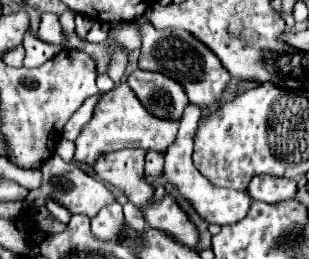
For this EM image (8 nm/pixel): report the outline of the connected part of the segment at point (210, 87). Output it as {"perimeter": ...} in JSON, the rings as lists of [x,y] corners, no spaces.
{"perimeter":[[[136,18],[136,22],[140,24],[142,32],[142,54],[138,60],[140,70],[160,72],[170,78],[176,78],[176,82],[184,86],[188,100],[200,108],[206,108],[220,100],[230,82],[230,74],[224,70],[222,62],[212,54],[212,50],[208,50],[202,42],[196,42],[196,38],[192,38],[188,32],[156,30],[146,18]]]}

